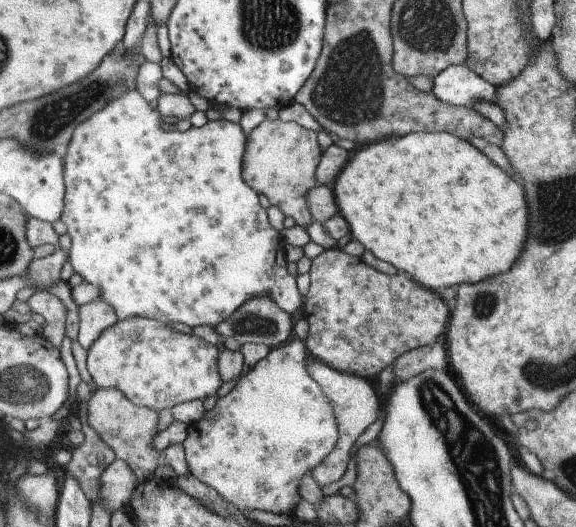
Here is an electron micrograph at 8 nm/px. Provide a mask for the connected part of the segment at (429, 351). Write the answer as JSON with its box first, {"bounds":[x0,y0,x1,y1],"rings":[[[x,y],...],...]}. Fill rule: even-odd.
{"bounds":[393,341,448,379],"rings":[[[437,341],[401,355],[393,368],[394,378],[408,379],[429,369],[446,369],[448,349],[444,341]]]}

